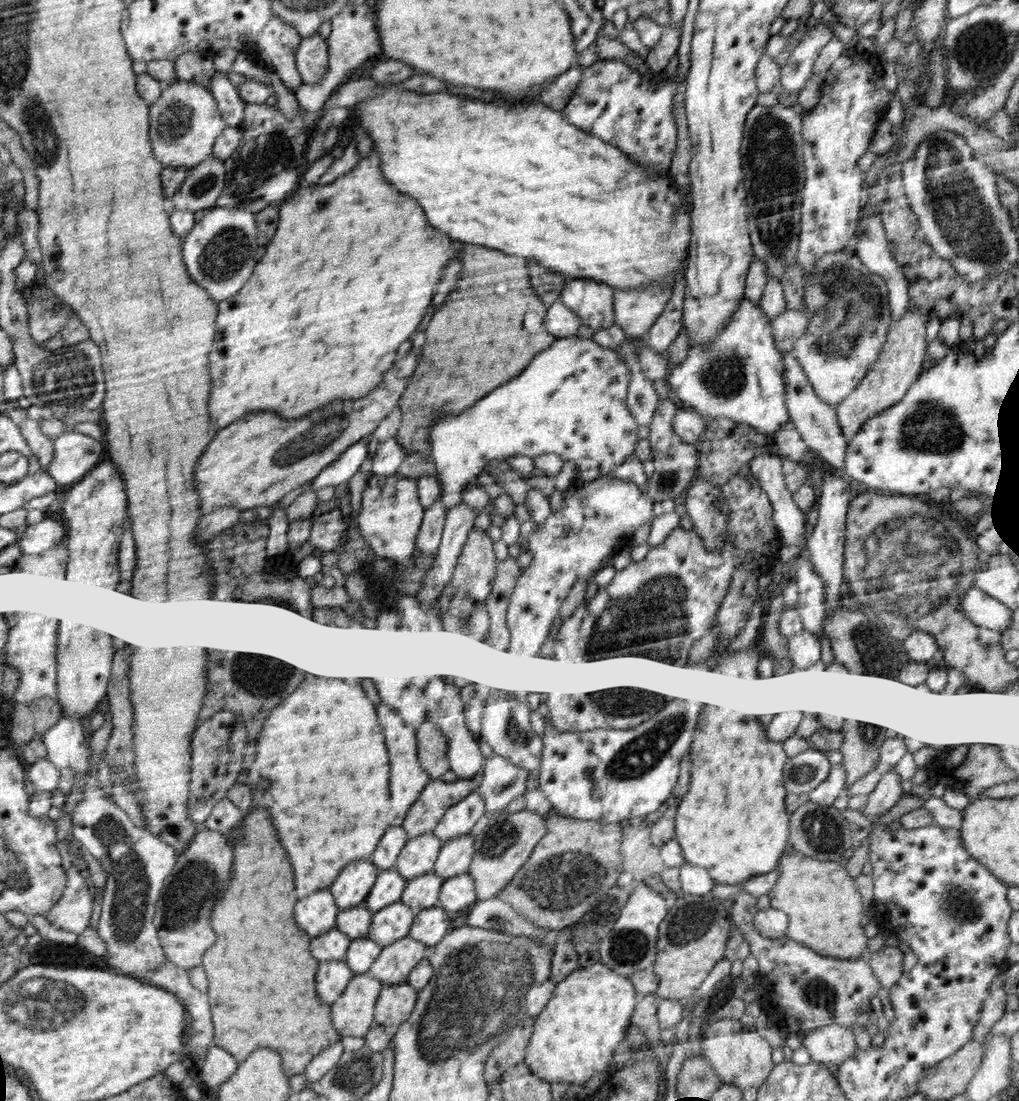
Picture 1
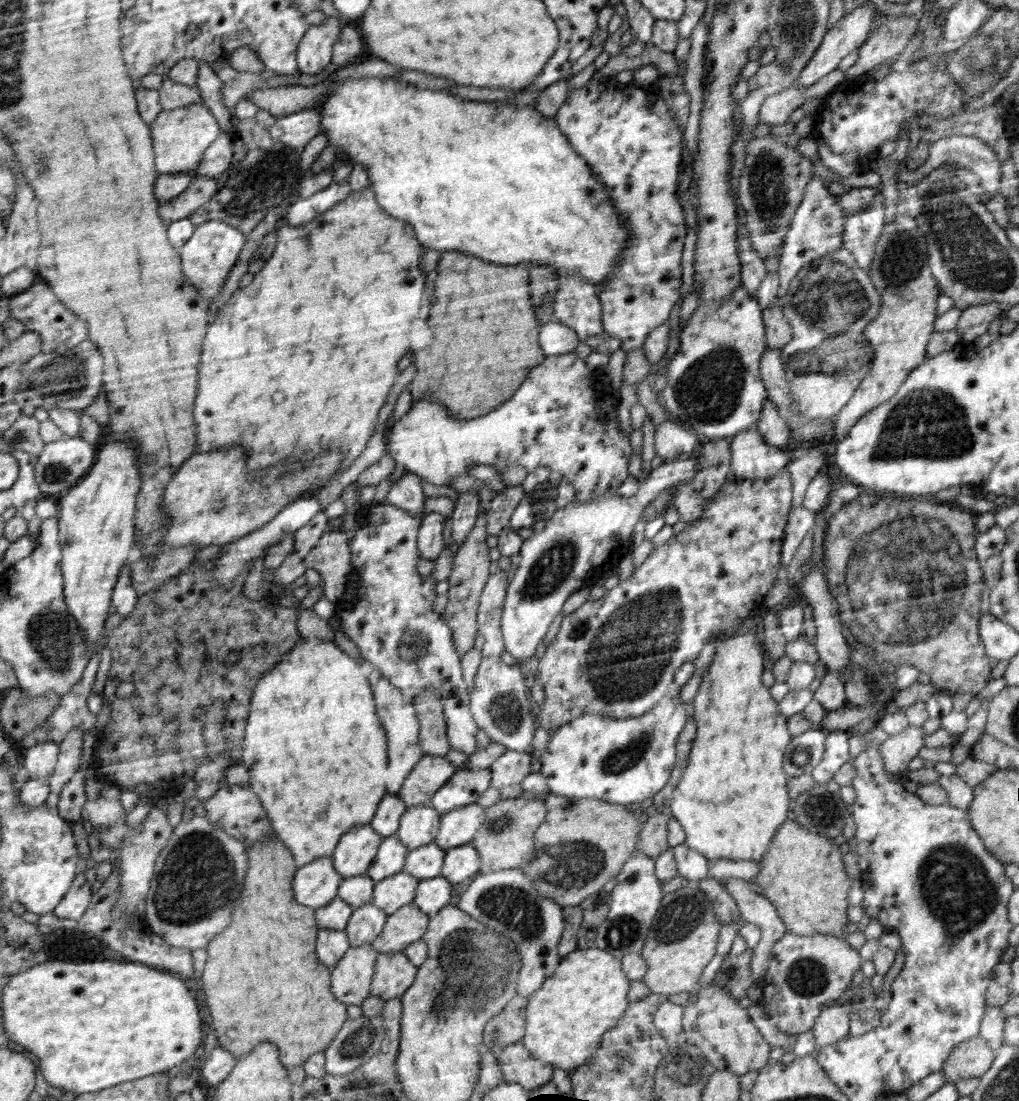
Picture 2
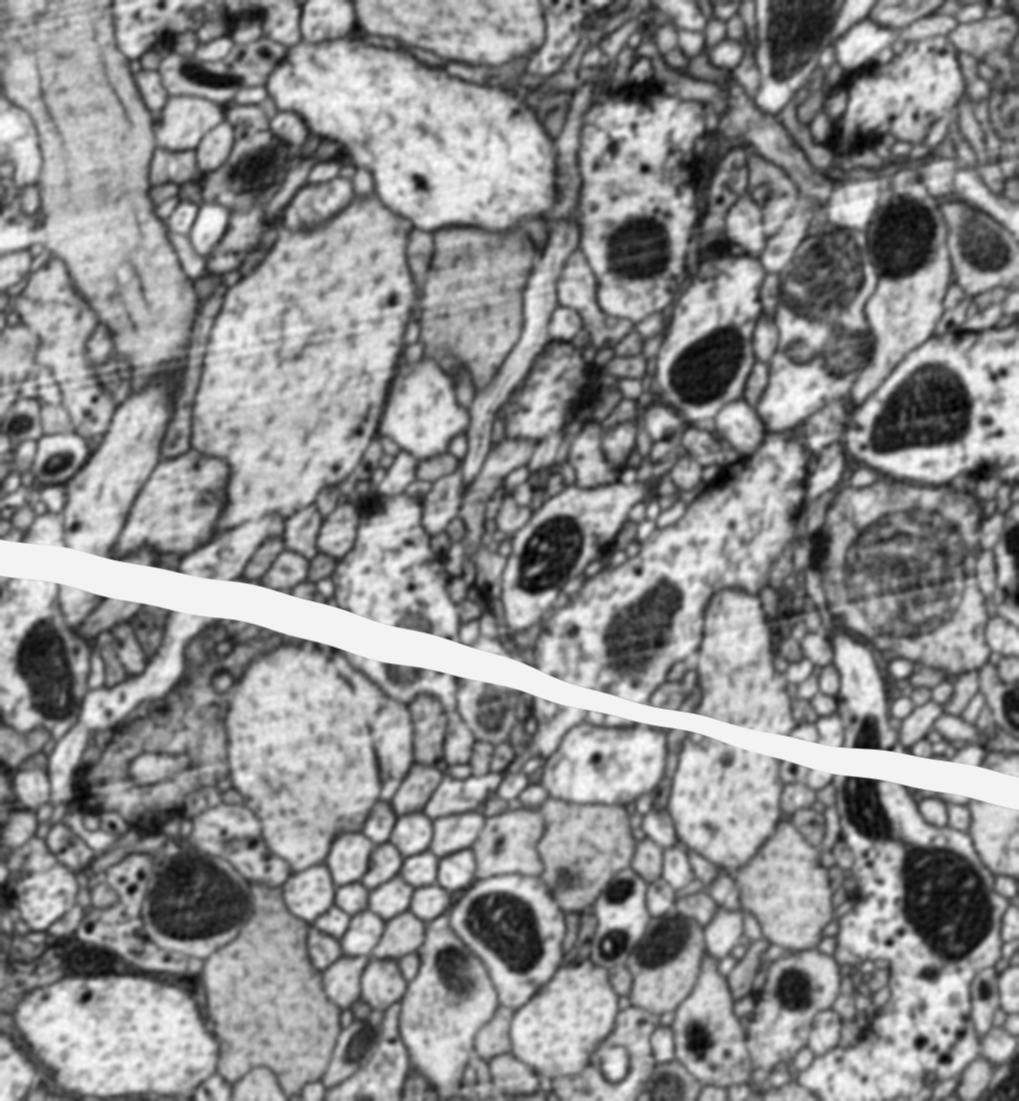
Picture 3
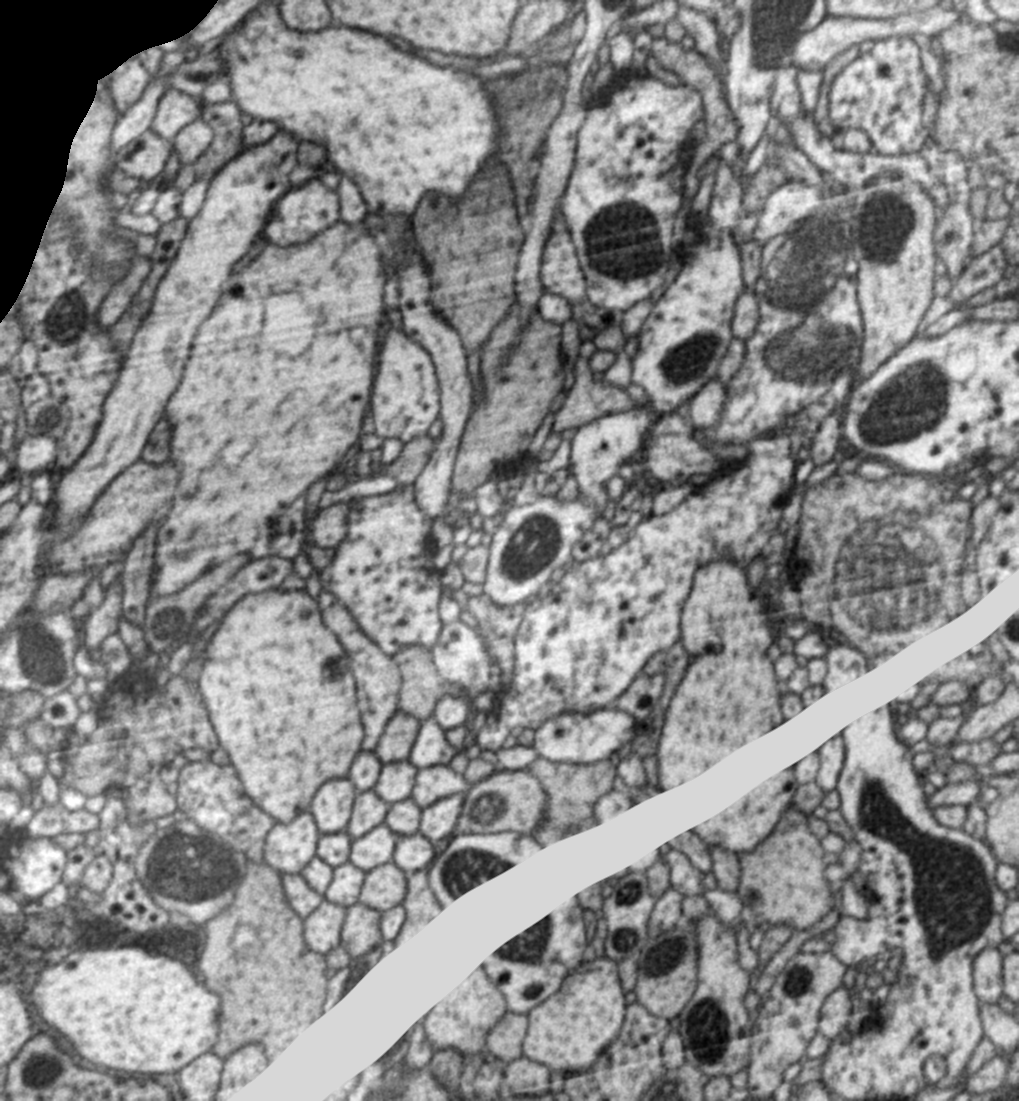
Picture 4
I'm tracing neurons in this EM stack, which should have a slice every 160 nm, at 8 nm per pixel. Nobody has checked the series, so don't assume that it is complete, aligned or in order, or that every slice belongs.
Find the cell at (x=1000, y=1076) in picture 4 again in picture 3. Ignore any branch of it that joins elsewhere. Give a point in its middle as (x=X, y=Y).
(x=975, y=1080)

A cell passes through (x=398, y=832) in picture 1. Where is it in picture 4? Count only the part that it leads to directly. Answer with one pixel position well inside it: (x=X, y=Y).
(x=366, y=767)

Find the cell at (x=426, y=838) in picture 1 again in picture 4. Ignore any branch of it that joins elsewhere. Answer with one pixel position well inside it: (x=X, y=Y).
(x=397, y=779)

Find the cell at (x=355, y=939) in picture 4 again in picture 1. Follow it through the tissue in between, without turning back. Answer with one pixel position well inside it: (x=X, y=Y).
(x=396, y=1002)

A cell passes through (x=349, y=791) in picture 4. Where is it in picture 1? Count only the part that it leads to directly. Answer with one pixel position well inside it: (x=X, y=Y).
(x=351, y=890)

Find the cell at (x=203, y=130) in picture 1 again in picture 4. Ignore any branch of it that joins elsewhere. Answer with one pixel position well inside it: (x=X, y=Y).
(x=176, y=109)

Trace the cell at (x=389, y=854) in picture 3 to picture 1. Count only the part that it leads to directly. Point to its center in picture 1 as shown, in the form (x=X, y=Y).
(x=388, y=889)

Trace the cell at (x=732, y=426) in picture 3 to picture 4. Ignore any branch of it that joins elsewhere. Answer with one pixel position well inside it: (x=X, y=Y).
(x=704, y=411)

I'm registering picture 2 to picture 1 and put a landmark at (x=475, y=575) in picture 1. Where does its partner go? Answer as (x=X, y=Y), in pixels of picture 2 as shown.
(x=472, y=598)

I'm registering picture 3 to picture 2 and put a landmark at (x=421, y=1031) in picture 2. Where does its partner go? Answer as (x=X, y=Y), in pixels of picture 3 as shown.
(x=418, y=1046)

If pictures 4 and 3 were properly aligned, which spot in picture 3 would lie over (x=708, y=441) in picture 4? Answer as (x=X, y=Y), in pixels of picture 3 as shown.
(x=722, y=442)

